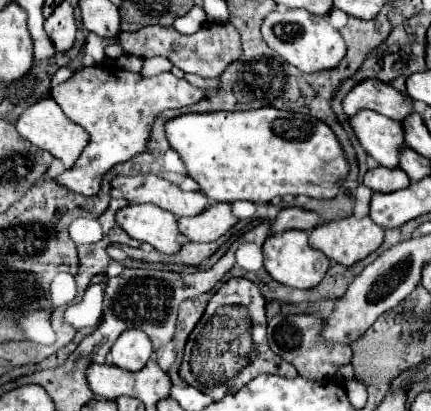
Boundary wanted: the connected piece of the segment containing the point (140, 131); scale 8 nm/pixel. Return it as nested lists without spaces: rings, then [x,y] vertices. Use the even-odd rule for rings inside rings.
[[[102,65],[80,69],[72,79],[54,87],[54,101],[62,107],[68,119],[88,131],[90,143],[76,165],[54,177],[54,181],[84,197],[98,195],[102,177],[116,163],[130,161],[134,155],[146,151],[152,125],[162,111],[192,105],[204,97],[204,89],[192,87],[186,79],[176,79],[172,73],[162,73],[148,79],[138,73]]]

